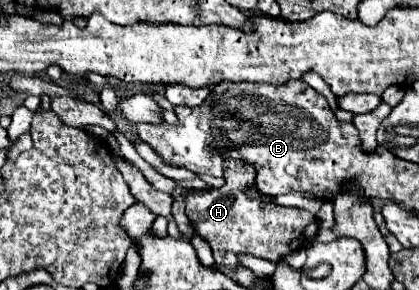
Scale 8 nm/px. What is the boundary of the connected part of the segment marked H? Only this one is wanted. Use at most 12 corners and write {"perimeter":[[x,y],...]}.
{"perimeter":[[225,162],[225,186],[191,190],[185,214],[215,262],[277,262],[305,248],[313,214],[247,196],[255,168]]}

